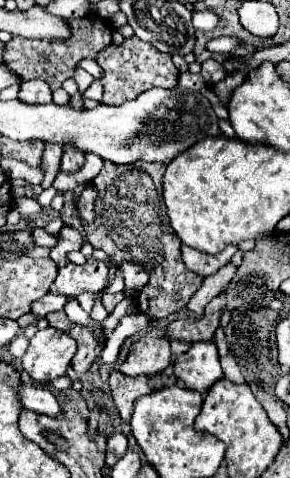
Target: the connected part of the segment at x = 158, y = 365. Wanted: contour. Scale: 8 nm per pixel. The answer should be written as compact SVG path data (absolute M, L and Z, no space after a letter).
M140 337L132 343L126 361L118 367L130 377L150 377L162 373L172 361L170 341L164 337Z

